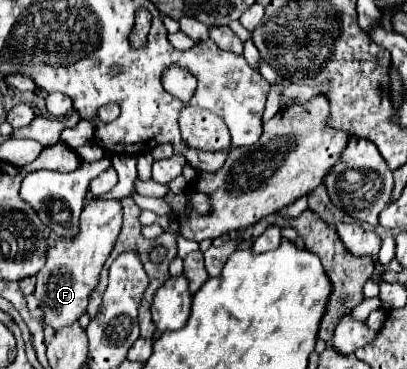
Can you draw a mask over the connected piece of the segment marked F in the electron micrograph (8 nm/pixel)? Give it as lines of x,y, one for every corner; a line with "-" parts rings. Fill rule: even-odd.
92,199
80,215
80,233
78,237
66,241
58,241
54,247
46,251
46,263
36,275
34,295
42,307
44,325
54,331
62,327
70,327
78,321
88,307
90,293
96,289
100,281
100,271
116,245
116,237
122,227
122,207
120,201
102,201

